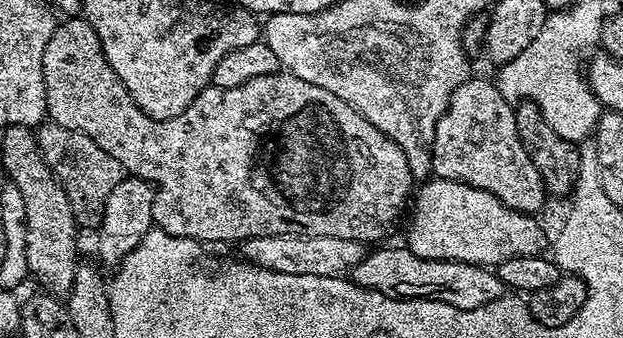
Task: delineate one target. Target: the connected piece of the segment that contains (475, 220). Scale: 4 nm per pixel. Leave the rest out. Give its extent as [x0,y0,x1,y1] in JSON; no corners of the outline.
[406,177,543,268]

